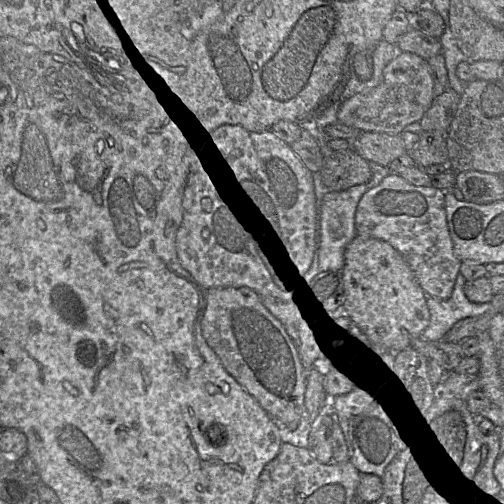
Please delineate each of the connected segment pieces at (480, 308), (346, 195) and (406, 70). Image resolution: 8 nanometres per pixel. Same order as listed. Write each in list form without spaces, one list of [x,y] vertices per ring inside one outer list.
[[[459,274],[455,281],[452,295],[447,300],[435,300],[427,297],[427,307],[430,312],[430,321],[420,336],[420,340],[437,342],[460,320],[477,317],[486,313],[490,303],[476,304],[470,302],[464,292],[467,280]]]
[[[369,162],[372,177],[365,184],[355,185],[344,191],[327,192],[320,205],[319,213],[319,261],[321,272],[342,270],[345,264],[344,252],[347,245],[358,235],[355,225],[355,215],[358,203],[371,188],[379,184],[384,177],[384,170],[381,170],[377,163]]]
[[[399,51],[385,66],[379,85],[341,103],[337,120],[361,131],[400,135],[407,125],[421,120],[434,98],[434,80],[428,61],[414,53]]]

